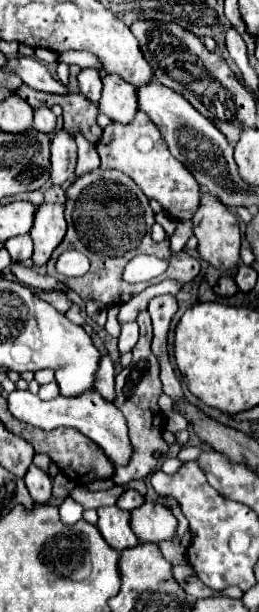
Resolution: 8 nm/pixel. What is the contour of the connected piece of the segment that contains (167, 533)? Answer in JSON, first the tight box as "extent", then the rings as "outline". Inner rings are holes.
{"extent":[132,503,178,543],"outline":[[[144,503],[140,511],[132,511],[132,531],[142,543],[160,543],[174,539],[178,521],[166,505]]]}

